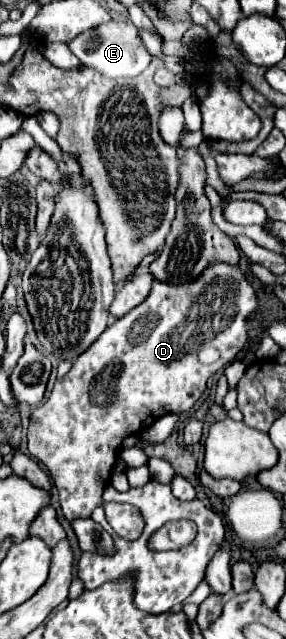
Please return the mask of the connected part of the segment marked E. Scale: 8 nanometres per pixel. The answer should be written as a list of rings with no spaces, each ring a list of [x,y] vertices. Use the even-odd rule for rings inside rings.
[[[111,20],[95,30],[87,30],[73,38],[69,44],[71,52],[93,70],[99,70],[105,78],[135,78],[151,64],[151,54],[145,50],[137,28],[131,20]]]

